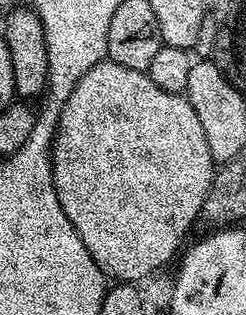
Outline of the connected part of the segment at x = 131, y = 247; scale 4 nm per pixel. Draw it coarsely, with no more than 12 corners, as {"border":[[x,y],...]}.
{"border":[[102,59],[52,143],[58,202],[105,277],[177,259],[194,225],[136,220],[166,182],[142,72]]}

